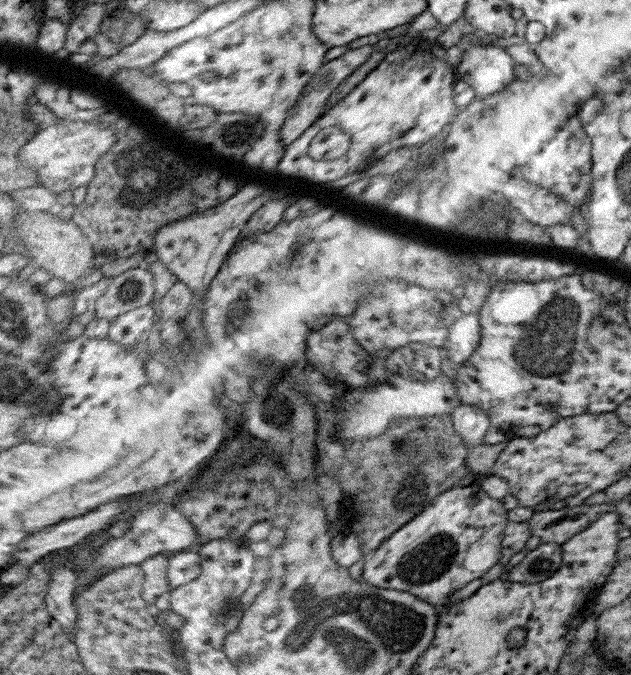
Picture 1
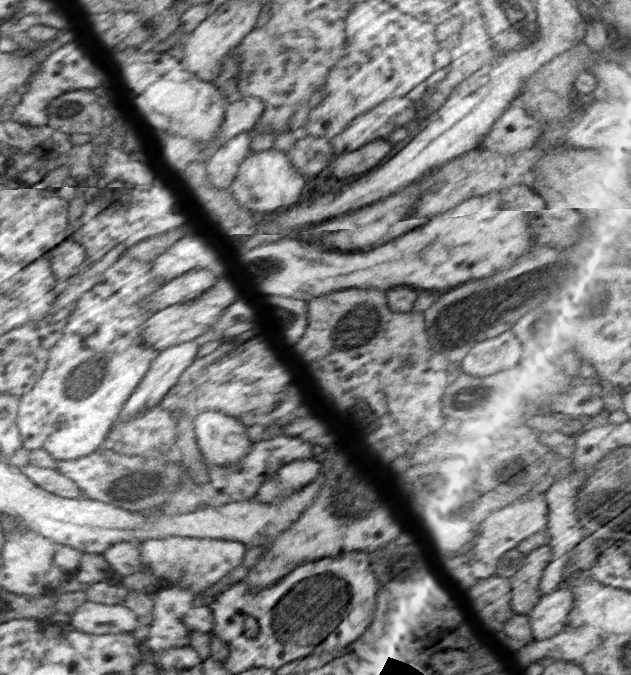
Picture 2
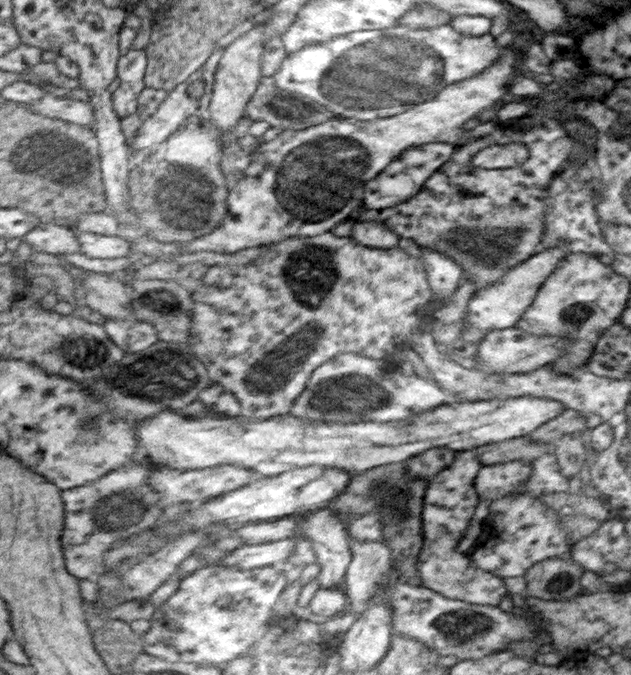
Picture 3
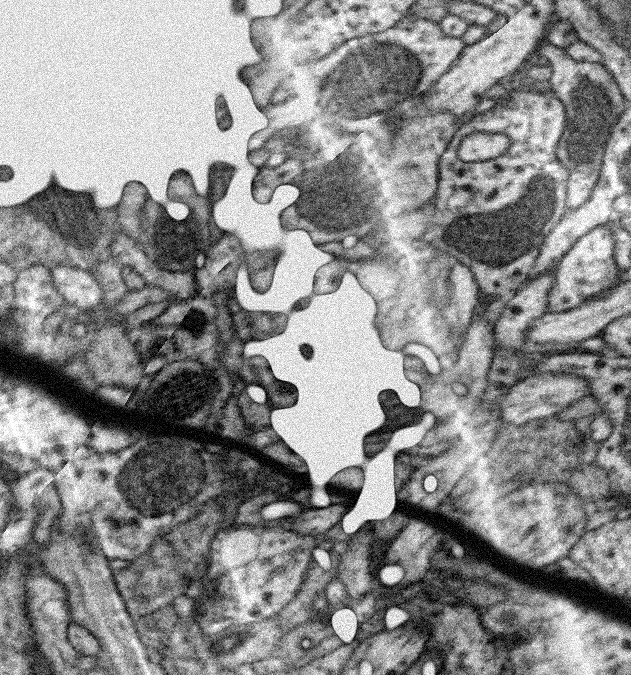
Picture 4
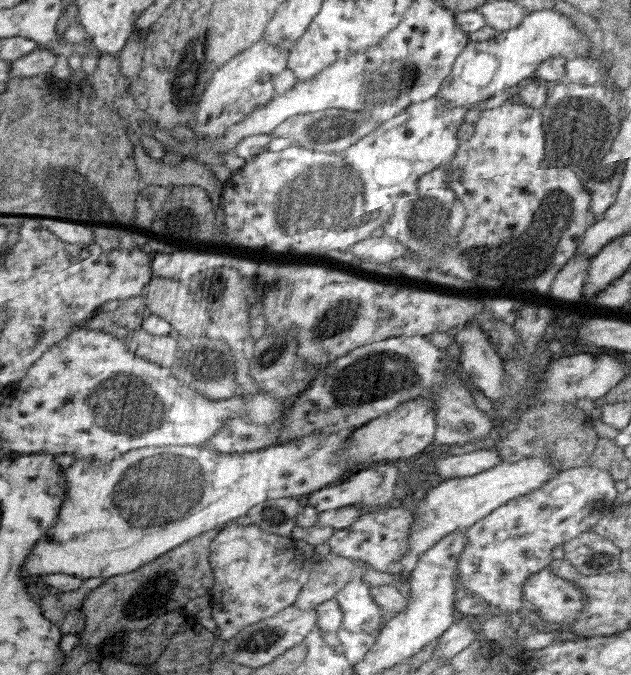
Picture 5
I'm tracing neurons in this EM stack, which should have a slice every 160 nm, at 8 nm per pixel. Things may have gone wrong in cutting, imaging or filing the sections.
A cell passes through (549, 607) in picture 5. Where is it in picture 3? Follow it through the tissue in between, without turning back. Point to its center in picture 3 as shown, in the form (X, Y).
(451, 499)

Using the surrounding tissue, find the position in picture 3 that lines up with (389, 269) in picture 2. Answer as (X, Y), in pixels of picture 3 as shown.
(230, 441)

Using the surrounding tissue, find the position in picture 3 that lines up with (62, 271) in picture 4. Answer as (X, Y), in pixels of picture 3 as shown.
(69, 227)

